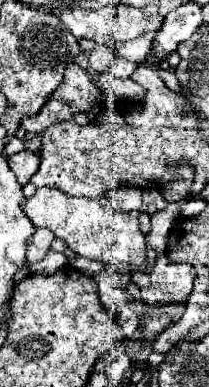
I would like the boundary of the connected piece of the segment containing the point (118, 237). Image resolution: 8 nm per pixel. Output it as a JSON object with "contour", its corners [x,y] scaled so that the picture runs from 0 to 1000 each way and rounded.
{"contour":[[[196,483],[110,535],[120,556],[167,587],[225,587],[263,612],[301,618],[330,643],[388,664],[426,664],[483,680],[617,680],[656,690],[703,685],[694,607],[665,592],[665,571],[598,545],[560,545],[512,509],[474,514],[359,514],[254,483]]]}

